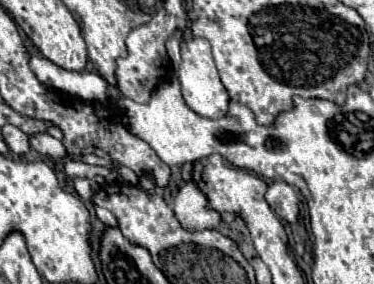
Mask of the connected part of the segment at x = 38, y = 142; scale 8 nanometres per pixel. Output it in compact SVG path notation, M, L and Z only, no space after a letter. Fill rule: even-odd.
M38 132L38 134L30 134L30 144L36 152L50 156L50 158L66 158L66 148L60 140L56 140L54 136L46 134L46 132Z

